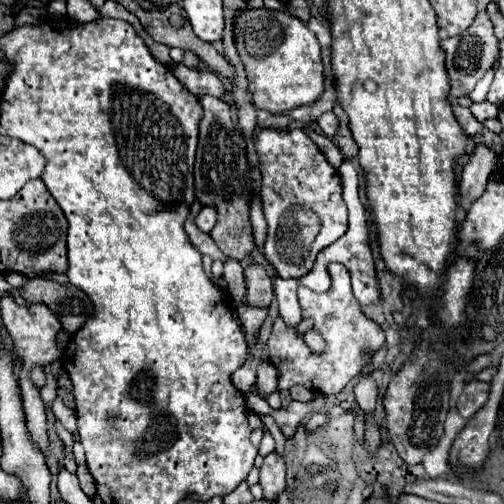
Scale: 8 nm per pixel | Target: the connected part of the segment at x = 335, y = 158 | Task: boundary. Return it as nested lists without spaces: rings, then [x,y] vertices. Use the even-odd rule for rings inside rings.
[[[310,128],[304,129],[305,133],[313,140],[320,151],[328,159],[327,161],[335,168],[338,169],[344,161],[340,150],[337,146],[325,135],[319,135],[312,131]]]

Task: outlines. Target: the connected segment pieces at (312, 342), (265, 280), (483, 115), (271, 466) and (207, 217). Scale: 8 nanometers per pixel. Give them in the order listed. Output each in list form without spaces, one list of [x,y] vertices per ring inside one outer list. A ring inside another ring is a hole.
[[[311,332],[311,334],[305,334],[303,340],[311,348],[311,352],[315,352],[315,354],[323,354],[325,352],[325,340],[321,338],[321,334]]]
[[[253,264],[245,268],[245,280],[247,280],[247,304],[257,308],[267,308],[273,300],[273,282],[265,274],[263,266]]]
[[[477,102],[477,104],[471,106],[471,114],[473,114],[479,122],[485,122],[487,118],[497,116],[497,112],[499,112],[499,108],[493,106],[493,104],[487,104],[487,102]]]
[[[275,452],[265,456],[263,460],[259,484],[263,488],[263,498],[269,502],[275,502],[279,494],[285,490],[285,462]]]
[[[203,208],[199,212],[199,216],[195,218],[195,224],[201,232],[211,232],[211,228],[215,226],[215,218],[217,218],[217,212],[215,208]]]

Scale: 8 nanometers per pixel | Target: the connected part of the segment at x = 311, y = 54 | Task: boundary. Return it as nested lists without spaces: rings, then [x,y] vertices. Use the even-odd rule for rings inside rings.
[[[267,8],[241,12],[235,20],[235,44],[249,76],[253,104],[273,114],[313,104],[325,90],[321,48],[305,22]]]

